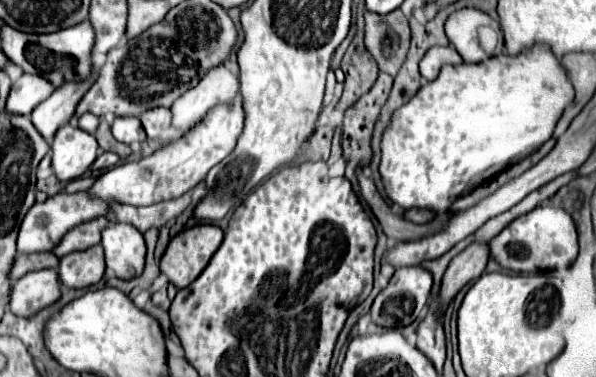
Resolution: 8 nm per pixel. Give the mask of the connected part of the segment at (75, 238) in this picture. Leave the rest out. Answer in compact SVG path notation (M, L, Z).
M94 217L92 221L84 221L80 225L76 225L62 237L62 241L52 249L52 253L60 259L62 255L68 255L72 251L84 251L92 245L98 245L100 231L102 231L102 227L106 227L106 223L108 221L102 217Z

